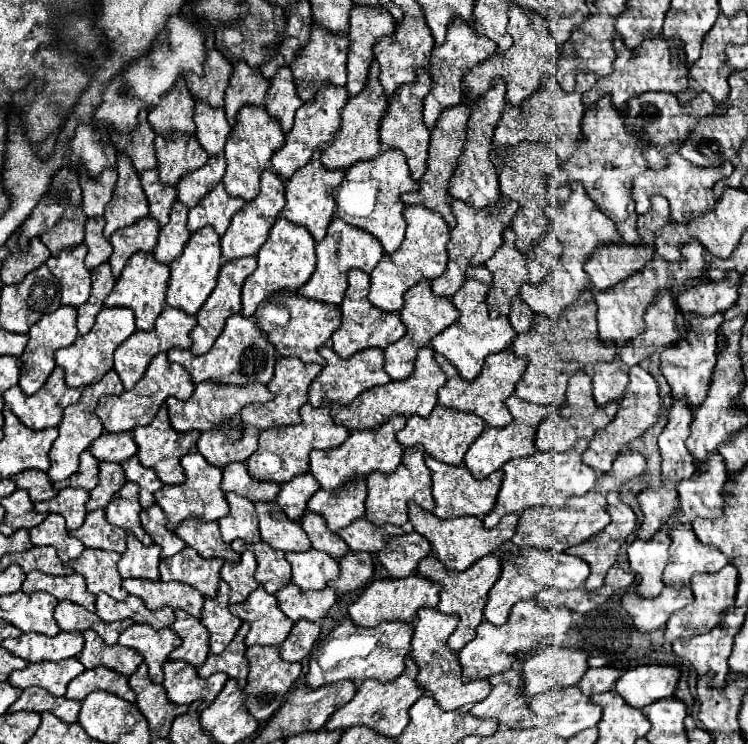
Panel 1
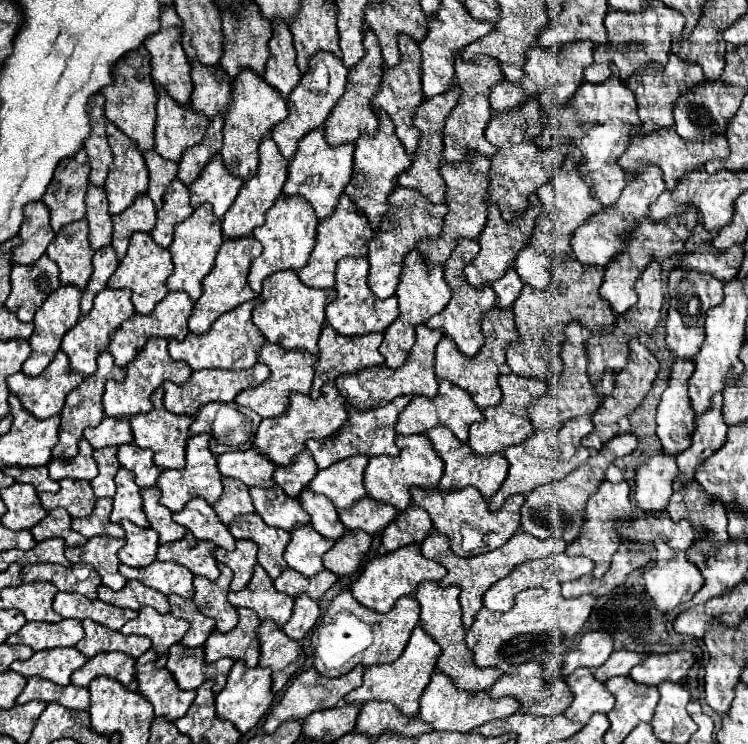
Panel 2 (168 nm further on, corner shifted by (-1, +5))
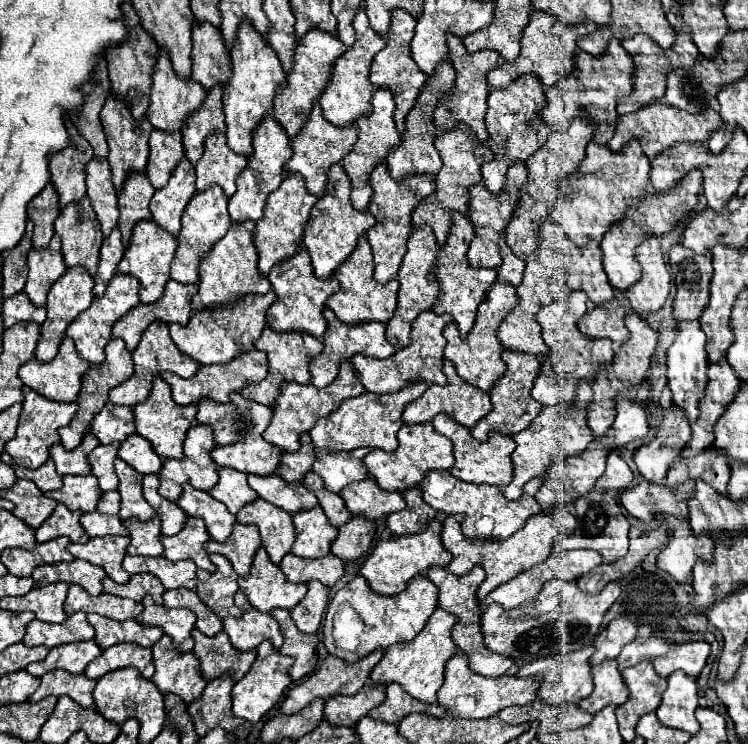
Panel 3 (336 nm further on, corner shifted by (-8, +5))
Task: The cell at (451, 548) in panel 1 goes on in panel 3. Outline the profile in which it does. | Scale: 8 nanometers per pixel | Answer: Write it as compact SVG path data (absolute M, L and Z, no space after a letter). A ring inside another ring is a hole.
M427 472L423 482L419 484L423 498L429 506L445 512L445 514L465 514L467 518L463 520L463 534L471 539L502 539L515 534L519 528L523 528L525 520L529 516L539 514L541 506L535 500L535 492L543 484L543 478L533 478L525 484L523 496L519 500L507 500L503 492L497 486L483 486L483 484L469 484L463 482L451 472Z

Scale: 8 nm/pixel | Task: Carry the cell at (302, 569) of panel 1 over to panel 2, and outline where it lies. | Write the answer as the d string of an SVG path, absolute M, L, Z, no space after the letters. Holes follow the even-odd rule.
M312 526L294 528L292 538L290 538L286 552L284 552L284 560L292 570L300 572L302 576L312 578L324 570L322 556L332 546L334 546L334 542L322 538Z

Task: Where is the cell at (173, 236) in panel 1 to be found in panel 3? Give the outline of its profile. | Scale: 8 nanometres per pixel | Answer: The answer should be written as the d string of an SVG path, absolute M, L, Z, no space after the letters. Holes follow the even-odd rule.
M183 156L183 160L177 164L175 172L171 172L167 184L159 190L155 190L151 198L151 214L153 220L163 226L173 236L181 230L181 214L187 206L187 202L195 194L195 170L193 164Z

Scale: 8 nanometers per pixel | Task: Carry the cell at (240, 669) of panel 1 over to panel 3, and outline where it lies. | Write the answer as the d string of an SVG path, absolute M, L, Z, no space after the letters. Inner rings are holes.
M237 590L235 606L243 610L243 616L227 616L223 620L223 630L229 634L229 640L237 650L257 648L257 644L261 644L263 640L271 640L275 648L281 648L283 636L279 632L279 622L273 616L251 608L247 596L243 596L243 590Z

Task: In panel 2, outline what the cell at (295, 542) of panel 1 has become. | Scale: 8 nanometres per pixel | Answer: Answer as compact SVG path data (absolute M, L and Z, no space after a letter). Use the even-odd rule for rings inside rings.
M280 486L250 488L250 496L260 518L274 528L282 528L290 532L296 526L310 524L310 516L300 506L300 502L296 498L286 496Z

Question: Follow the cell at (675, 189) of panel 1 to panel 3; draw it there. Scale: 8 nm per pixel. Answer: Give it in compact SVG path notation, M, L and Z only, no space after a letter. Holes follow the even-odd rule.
M655 100L655 104L647 104L647 108L639 108L637 112L629 112L619 116L619 124L615 126L615 136L609 140L609 148L613 152L621 152L623 146L631 140L639 140L643 152L653 158L659 152L663 152L665 148L673 146L675 142L705 142L709 140L711 132L717 130L723 124L721 116L717 110L705 110L699 114L691 114L691 112L683 112L681 108L671 108L671 104L663 102L663 100Z

